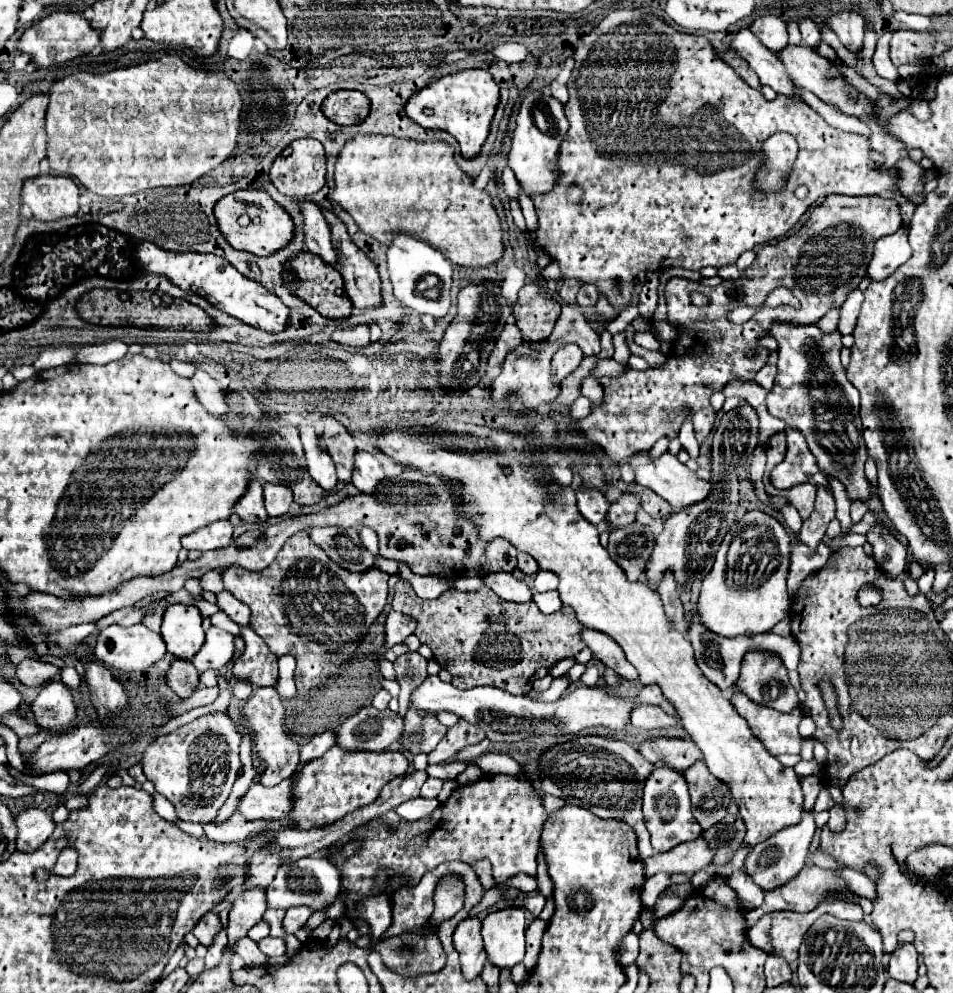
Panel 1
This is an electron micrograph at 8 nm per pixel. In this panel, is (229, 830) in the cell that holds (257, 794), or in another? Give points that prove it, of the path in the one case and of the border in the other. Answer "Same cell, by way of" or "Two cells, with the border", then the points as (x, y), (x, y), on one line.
Two cells, with the border (237, 812), (237, 814), (240, 814), (241, 818), (244, 818), (245, 820), (280, 821)

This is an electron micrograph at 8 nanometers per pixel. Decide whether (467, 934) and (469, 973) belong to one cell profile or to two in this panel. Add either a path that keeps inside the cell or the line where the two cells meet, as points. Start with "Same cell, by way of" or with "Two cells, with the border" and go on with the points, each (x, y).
Same cell, by way of (471, 954)

